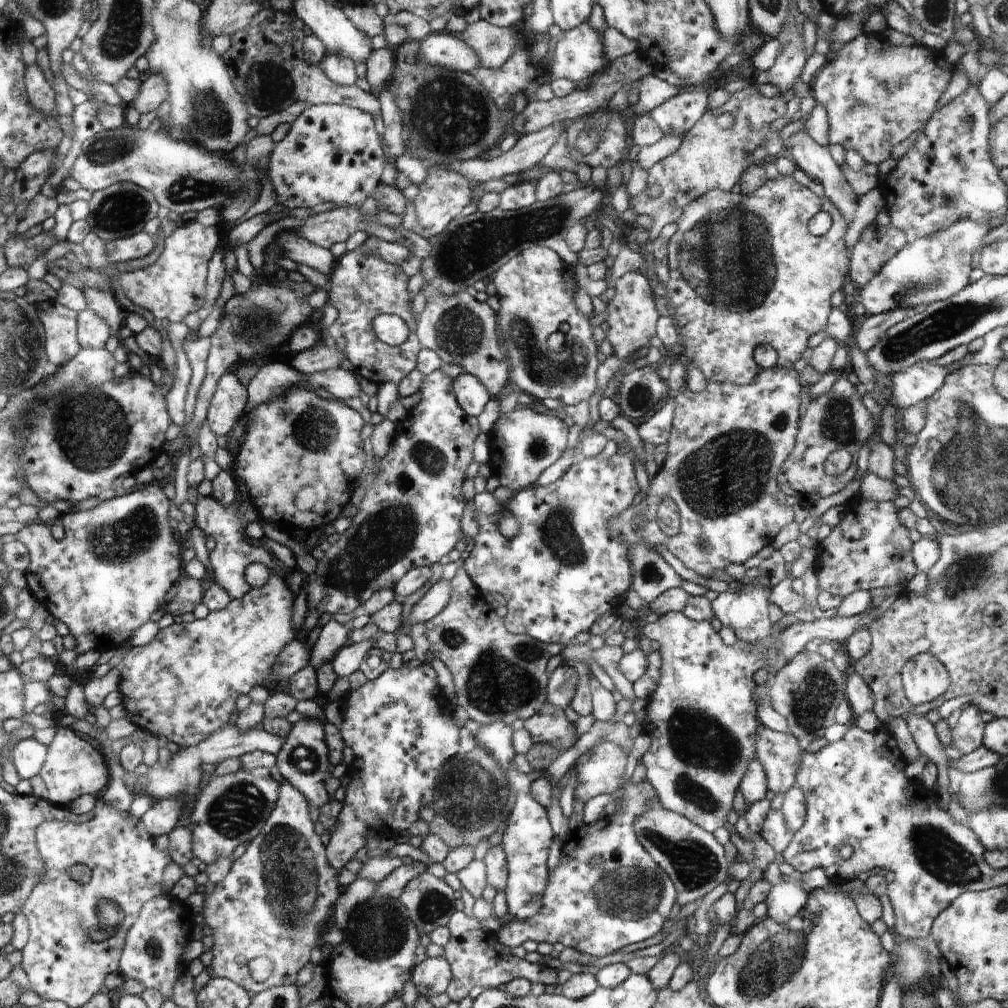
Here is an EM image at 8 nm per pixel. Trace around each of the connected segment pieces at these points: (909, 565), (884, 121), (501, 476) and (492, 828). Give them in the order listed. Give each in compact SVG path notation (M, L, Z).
M868 499L859 504L849 502L839 524L815 547L815 574L820 589L844 598L859 590L869 591L881 586L888 588L902 584L906 587L918 570L911 553L913 542L908 536L908 529L902 526L898 518L897 509L893 501L878 502Z
M861 32L853 40L844 43L843 47L839 49L839 55L834 61L828 61L826 66L814 76L811 84L811 92L815 98L817 105L823 106L827 112L827 119L829 122L828 138L829 144L840 144L846 150L856 151L858 155L862 156L867 163L879 165L884 160L890 158L890 149L894 148L896 144L900 144L902 140L906 140L912 132L922 130L924 124L936 111L937 102L942 93L947 89L948 83L952 82L952 76L956 70L954 64L948 63L942 51L936 51L929 47L914 44L911 46L903 47L891 45L887 40L879 35L866 34Z
M518 406L514 411L507 414L500 414L500 418L489 432L491 450L492 473L498 477L500 486L508 486L512 492L516 493L523 488L533 486L538 477L548 466L554 464L566 450L566 436L568 436L568 426L554 415L546 415L535 412L529 406Z
M475 747L472 751L462 751L448 759L442 776L438 782L435 798L428 806L434 810L434 818L429 824L429 834L438 835L449 846L450 849L458 847L470 847L475 849L480 840L488 839L492 834L501 832L503 825L507 822L507 814L503 811L508 800L509 786L505 777L505 770L500 763L486 750Z

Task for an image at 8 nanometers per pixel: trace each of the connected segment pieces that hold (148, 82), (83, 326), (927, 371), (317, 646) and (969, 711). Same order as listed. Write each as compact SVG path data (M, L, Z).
M150 72L142 77L138 96L133 100L134 108L142 113L156 111L158 106L168 100L169 88L165 78Z
M88 308L77 313L77 339L81 348L104 349L111 332L106 322Z
M924 361L892 375L891 392L896 398L896 410L901 411L921 400L928 399L944 384L949 366Z
M334 618L325 624L320 632L319 638L311 648L310 666L315 670L320 668L324 663L332 663L337 652L342 649L349 631L343 624L338 623Z
M966 705L951 728L953 746L962 755L971 753L982 745L984 729L982 711L976 705Z

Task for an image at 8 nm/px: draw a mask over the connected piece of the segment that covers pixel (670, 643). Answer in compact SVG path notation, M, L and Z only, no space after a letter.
M667 612L655 622L646 623L643 634L660 644L662 656L658 687L646 705L644 732L650 734L652 742L642 755L641 763L645 766L647 781L655 790L656 800L666 810L684 815L711 833L721 826L729 827L727 815L733 810L732 800L750 761L757 758L755 732L761 723L751 699L757 687L752 674L766 666L763 651L758 644L741 640L728 646L710 622L696 622L677 612Z

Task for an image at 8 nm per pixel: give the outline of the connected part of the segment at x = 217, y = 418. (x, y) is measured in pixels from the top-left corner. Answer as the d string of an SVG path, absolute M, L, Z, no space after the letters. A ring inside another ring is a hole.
M230 373L218 382L211 400L206 421L216 436L228 435L244 408L247 408L249 394L246 394L246 388L238 382L236 375Z

